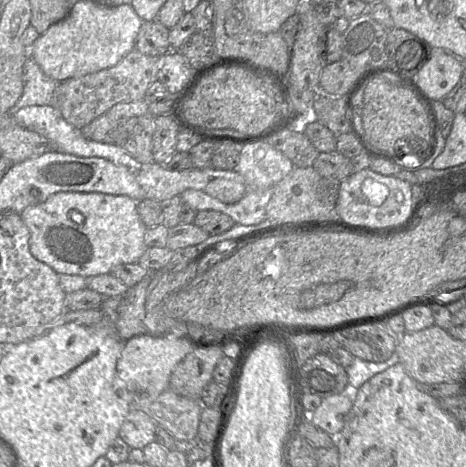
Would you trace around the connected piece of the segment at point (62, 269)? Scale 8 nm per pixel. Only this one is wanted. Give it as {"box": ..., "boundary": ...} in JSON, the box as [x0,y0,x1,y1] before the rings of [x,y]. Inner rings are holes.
{"box":[20,192,148,277],"boundary":[[[57,192],[50,195],[44,202],[27,207],[20,213],[20,216],[30,231],[30,252],[57,274],[90,277],[111,273],[120,264],[137,263],[147,249],[144,236],[148,228],[137,211],[137,201],[126,195]]]}

